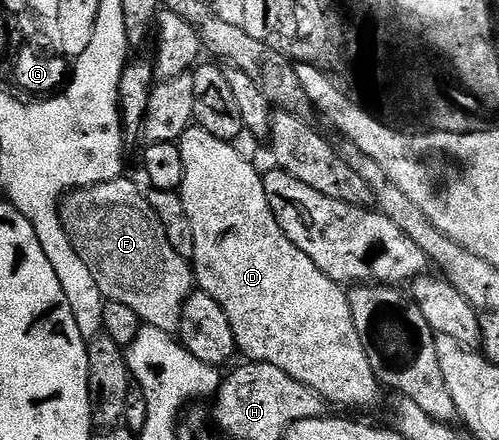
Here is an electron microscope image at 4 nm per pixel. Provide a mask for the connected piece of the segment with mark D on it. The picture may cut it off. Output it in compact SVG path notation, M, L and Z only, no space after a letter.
M198 125L188 127L187 132L177 140L177 144L184 166L183 183L177 190L177 194L183 198L185 213L189 217L189 225L193 229L193 245L195 246L193 274L195 281L198 290L213 297L213 301L217 301L217 305L221 305L225 317L229 317L229 325L233 329L236 348L242 354L244 351L248 360L275 365L277 369L281 369L281 372L287 373L289 377L293 377L301 385L308 386L309 389L315 391L328 404L336 403L339 407L373 406L379 399L381 384L369 365L369 357L365 353L365 349L361 345L361 337L353 325L353 313L351 312L348 292L340 284L334 283L324 271L317 269L317 265L313 265L313 261L309 261L309 257L305 253L301 253L301 249L297 249L297 245L293 245L293 241L289 241L289 237L285 237L281 225L277 225L277 221L273 217L273 209L269 209L269 201L265 197L265 189L263 188L263 175L261 171L258 171L259 167L254 163L245 161L228 140L213 137L213 133L209 133Z

